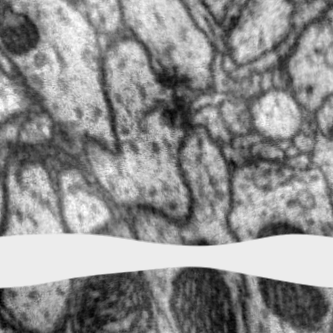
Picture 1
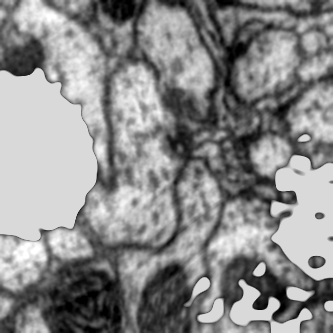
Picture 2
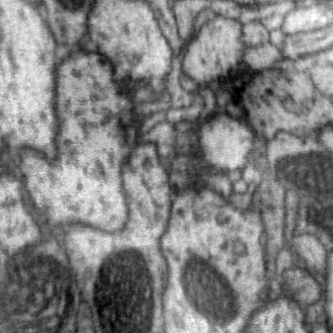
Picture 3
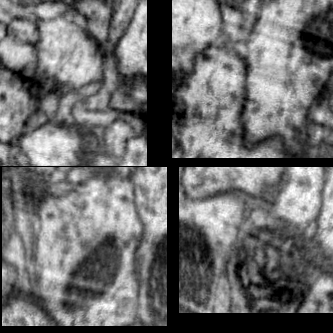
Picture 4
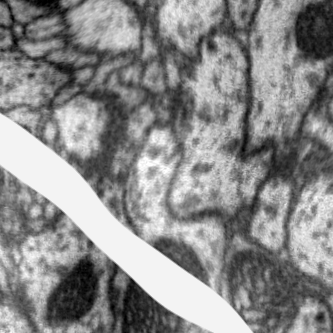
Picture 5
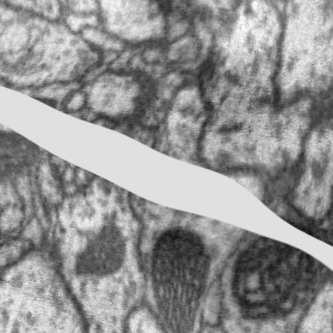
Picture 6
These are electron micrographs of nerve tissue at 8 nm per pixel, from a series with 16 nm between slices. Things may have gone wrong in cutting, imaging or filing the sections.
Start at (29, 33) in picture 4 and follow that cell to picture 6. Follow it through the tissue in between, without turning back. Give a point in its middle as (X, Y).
(84, 0)

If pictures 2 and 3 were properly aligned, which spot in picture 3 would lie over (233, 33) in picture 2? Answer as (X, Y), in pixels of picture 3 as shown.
(188, 22)

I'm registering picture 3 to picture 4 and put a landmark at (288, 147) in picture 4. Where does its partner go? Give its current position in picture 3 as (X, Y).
(14, 155)

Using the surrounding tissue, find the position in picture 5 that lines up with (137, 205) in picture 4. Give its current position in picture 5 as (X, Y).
(126, 210)

